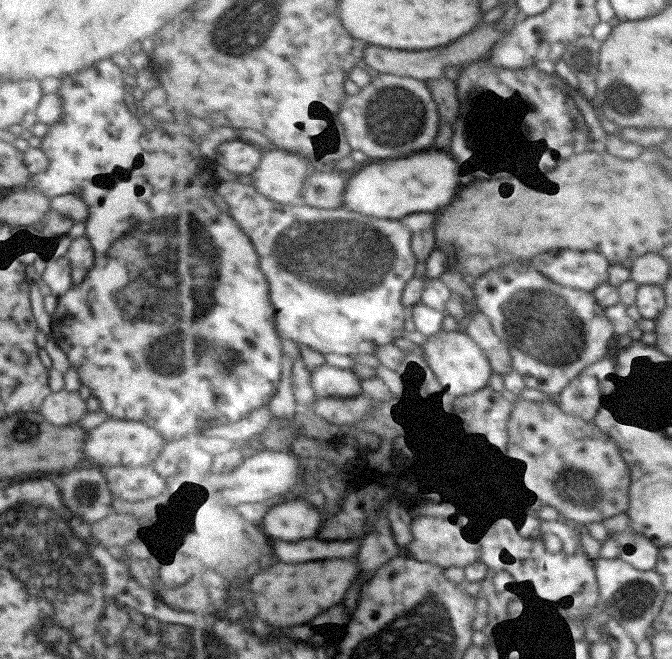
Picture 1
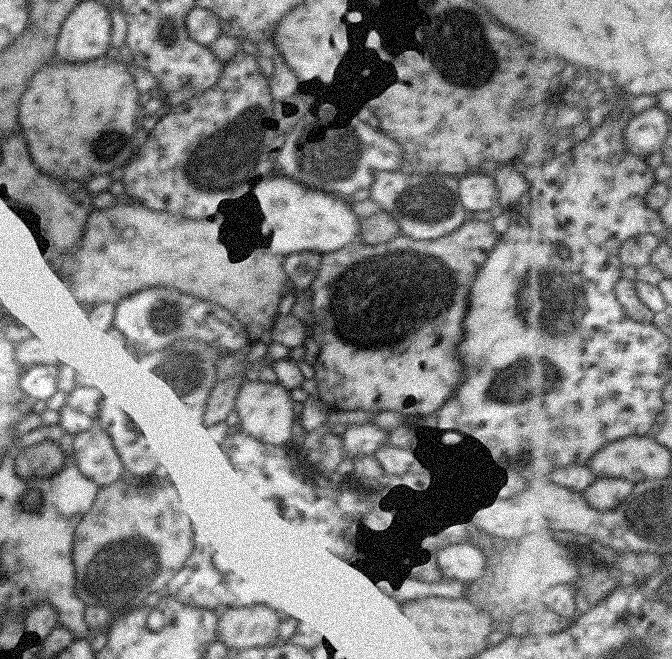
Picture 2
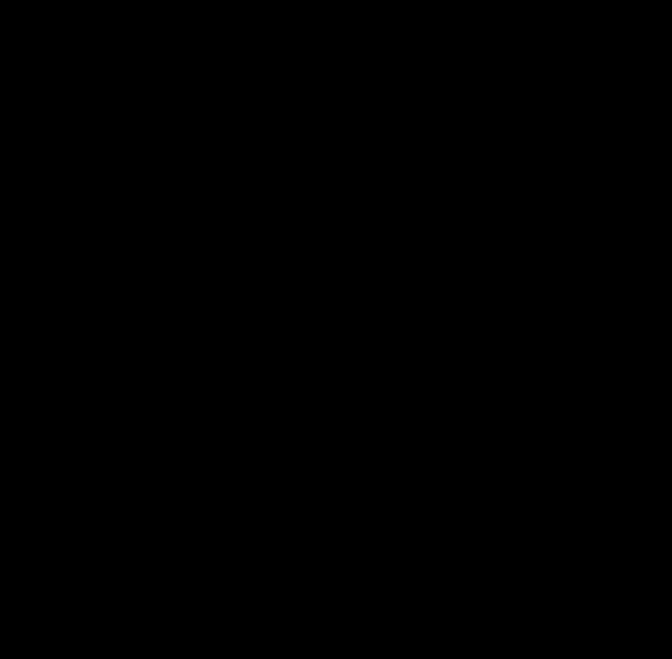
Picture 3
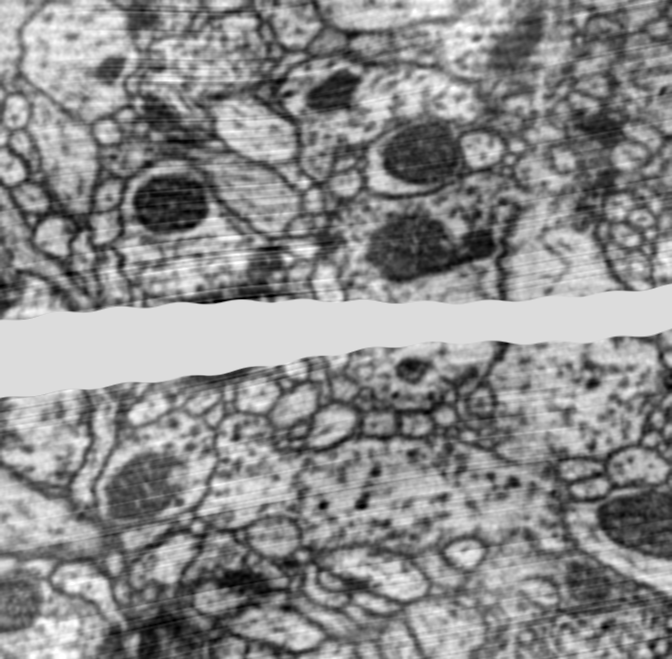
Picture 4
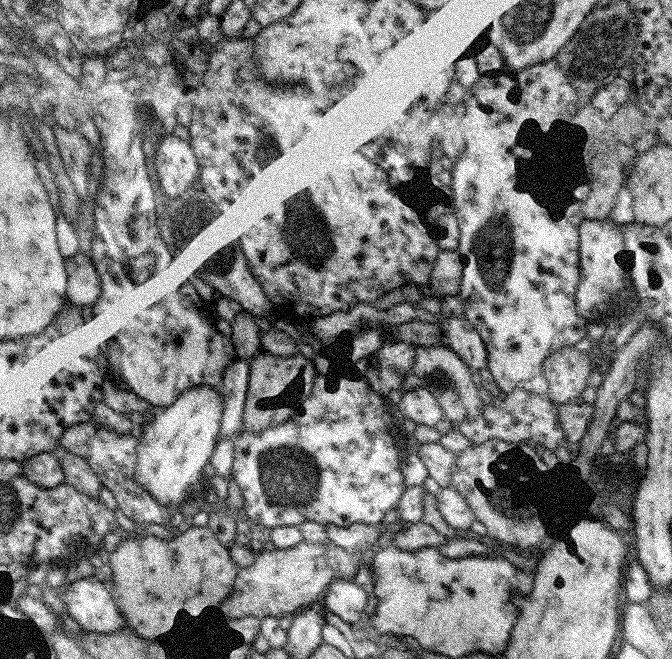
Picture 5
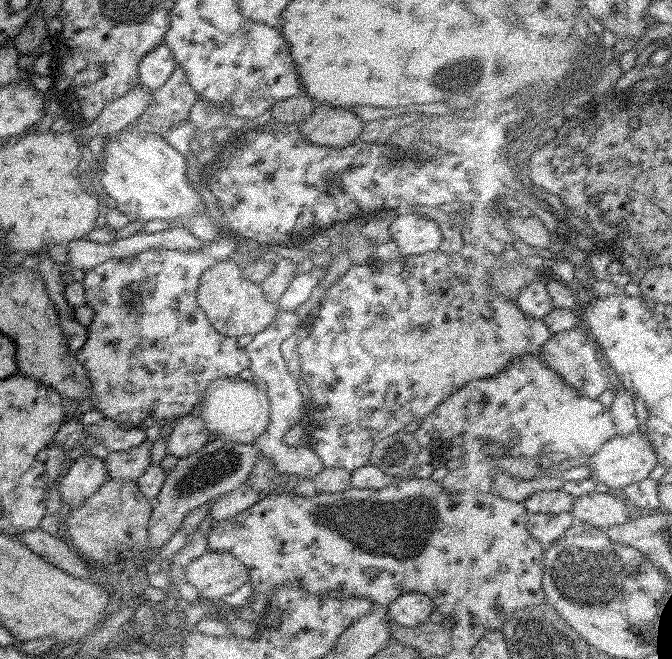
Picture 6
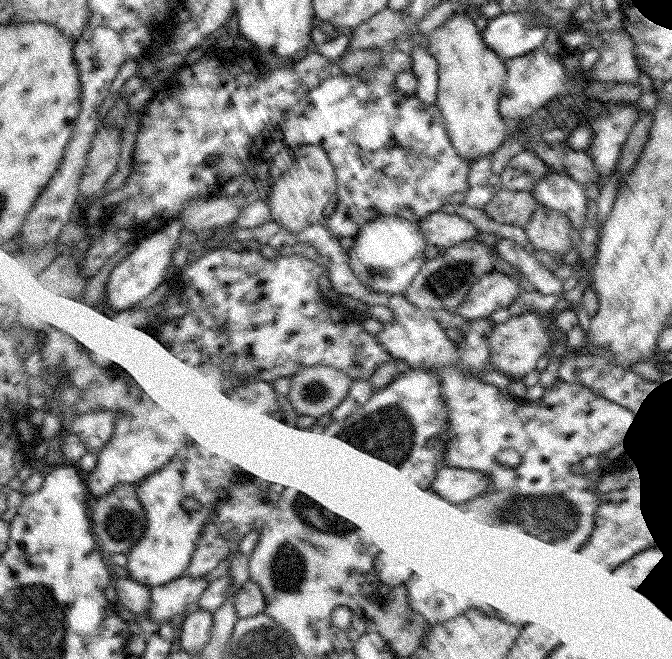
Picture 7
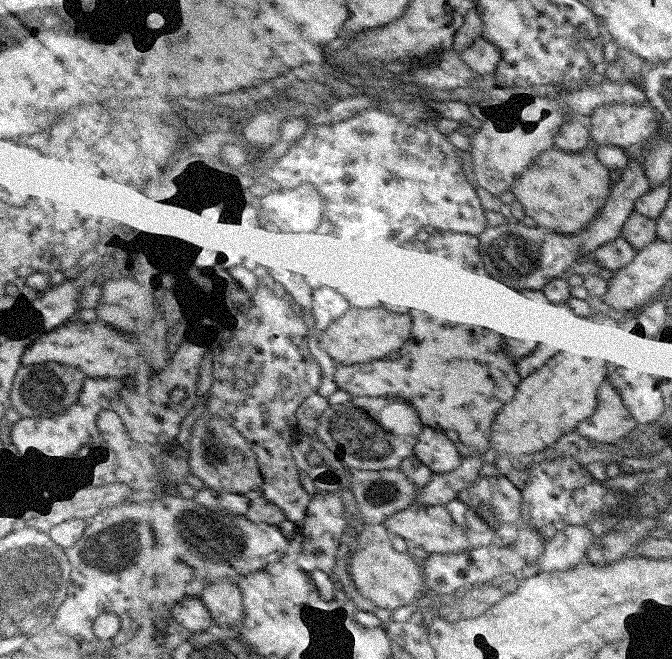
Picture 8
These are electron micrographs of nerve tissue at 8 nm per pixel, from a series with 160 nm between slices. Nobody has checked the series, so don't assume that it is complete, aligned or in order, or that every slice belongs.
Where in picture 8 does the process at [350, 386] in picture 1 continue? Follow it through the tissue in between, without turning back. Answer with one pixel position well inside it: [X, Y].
[431, 527]

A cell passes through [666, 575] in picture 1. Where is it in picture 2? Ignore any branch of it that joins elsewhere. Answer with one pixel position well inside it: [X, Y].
[39, 619]

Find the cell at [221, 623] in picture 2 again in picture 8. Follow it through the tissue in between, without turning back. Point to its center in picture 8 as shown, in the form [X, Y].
[388, 578]

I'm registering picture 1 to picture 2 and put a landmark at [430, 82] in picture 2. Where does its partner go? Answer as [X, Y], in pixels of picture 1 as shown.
[281, 43]

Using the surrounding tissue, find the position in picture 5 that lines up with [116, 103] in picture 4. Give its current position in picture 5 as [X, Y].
[197, 550]

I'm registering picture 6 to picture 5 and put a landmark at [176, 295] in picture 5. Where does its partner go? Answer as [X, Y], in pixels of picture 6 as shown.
[315, 205]

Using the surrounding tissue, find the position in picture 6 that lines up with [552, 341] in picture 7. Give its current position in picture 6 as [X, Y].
[193, 593]

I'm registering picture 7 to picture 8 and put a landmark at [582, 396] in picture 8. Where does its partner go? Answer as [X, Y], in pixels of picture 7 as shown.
[488, 79]

